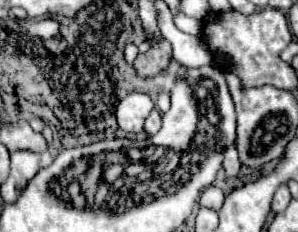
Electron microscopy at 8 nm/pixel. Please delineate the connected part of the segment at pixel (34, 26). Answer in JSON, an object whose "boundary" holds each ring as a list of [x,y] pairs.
{"boundary":[[[19,19],[17,21],[29,35],[35,35],[41,39],[49,39],[49,37],[55,37],[59,33],[59,23],[53,19],[43,19],[43,21],[35,21],[35,23],[27,23],[27,21]]]}

